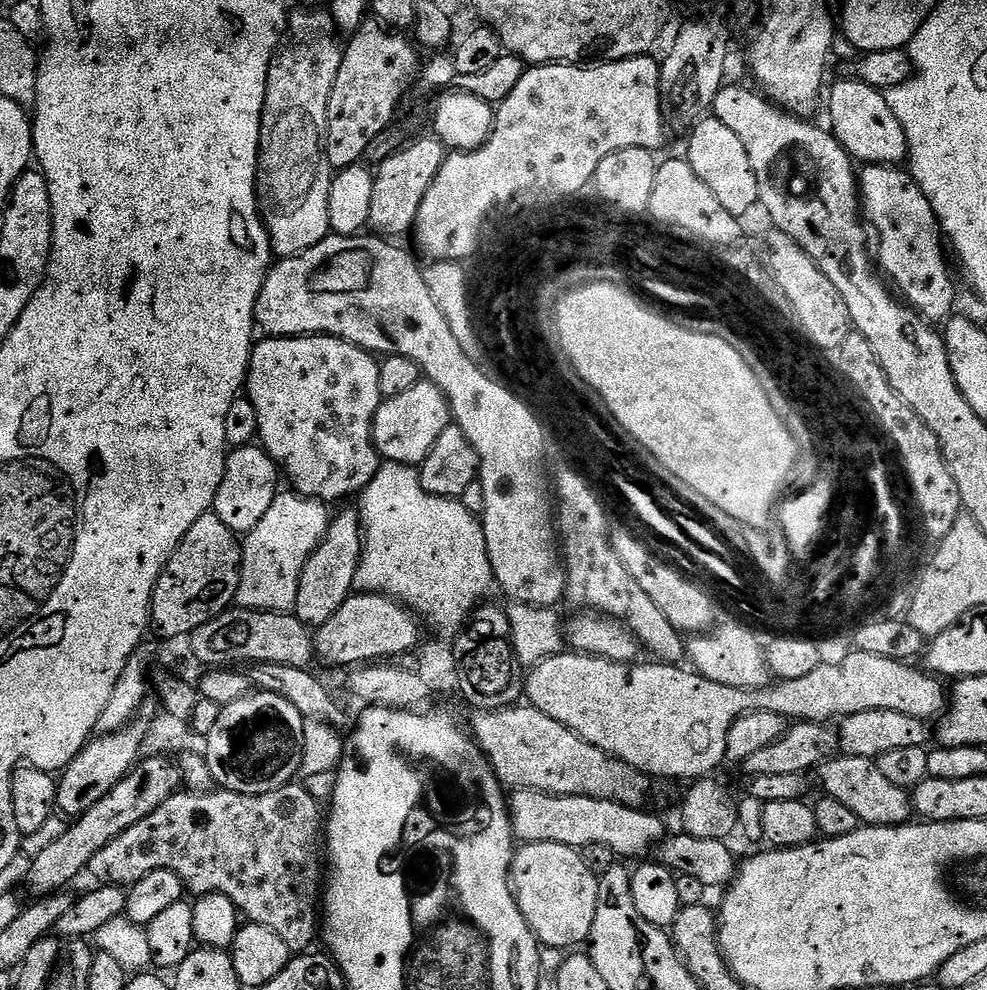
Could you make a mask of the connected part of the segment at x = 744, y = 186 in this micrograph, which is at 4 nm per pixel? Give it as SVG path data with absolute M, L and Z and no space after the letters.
M715 118L697 119L690 134L692 137L688 140L686 159L694 174L698 174L698 178L702 178L706 186L710 186L714 198L718 198L722 207L730 210L730 214L744 218L752 207L754 209L757 207L760 198L758 178L754 178L754 166L750 166L746 146L742 146L738 134L734 134L734 130L726 126L726 122Z

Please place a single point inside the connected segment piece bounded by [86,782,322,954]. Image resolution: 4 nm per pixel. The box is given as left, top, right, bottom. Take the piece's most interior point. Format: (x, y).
(264, 852)

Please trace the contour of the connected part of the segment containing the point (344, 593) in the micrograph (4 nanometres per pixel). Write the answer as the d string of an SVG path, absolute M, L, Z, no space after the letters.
M359 511L340 512L337 516L335 513L328 525L328 535L306 562L302 578L298 582L294 614L301 622L309 626L325 624L348 601L348 597L353 595L361 543Z

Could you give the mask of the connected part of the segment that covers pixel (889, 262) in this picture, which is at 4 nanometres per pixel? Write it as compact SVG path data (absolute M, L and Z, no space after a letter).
M867 165L859 173L858 183L863 219L880 239L880 245L877 248L875 245L874 256L883 279L903 303L925 320L947 321L956 304L956 284L944 261L946 244L926 194L922 194L918 182L914 182L911 171L900 166Z

